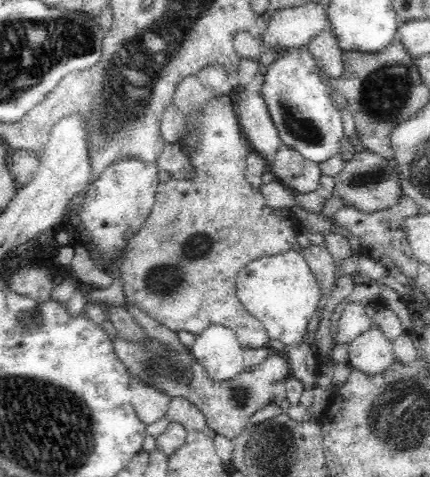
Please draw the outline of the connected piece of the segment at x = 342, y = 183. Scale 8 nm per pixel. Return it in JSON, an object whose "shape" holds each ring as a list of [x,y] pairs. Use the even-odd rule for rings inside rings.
{"shape":[[[360,151],[352,153],[352,159],[346,163],[344,171],[334,177],[334,189],[328,193],[328,197],[338,197],[344,201],[346,207],[354,207],[362,213],[374,213],[382,209],[390,209],[400,203],[402,197],[406,197],[402,185],[400,185],[400,169],[396,159],[386,159],[374,151]]]}

